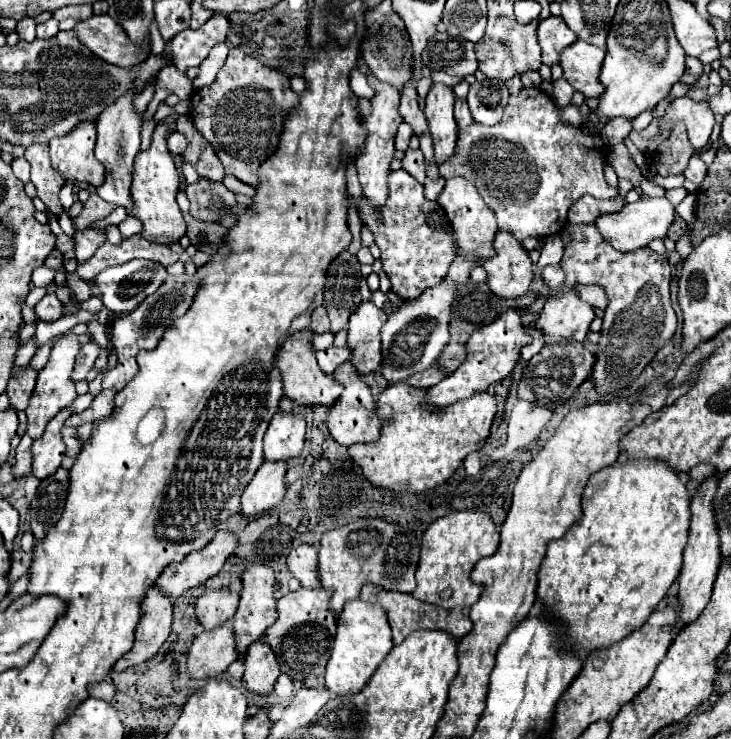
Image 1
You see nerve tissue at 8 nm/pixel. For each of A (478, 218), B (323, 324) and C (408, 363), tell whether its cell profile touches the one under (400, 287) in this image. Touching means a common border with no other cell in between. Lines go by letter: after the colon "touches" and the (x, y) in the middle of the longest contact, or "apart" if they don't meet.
A: touches (450, 226)
B: apart
C: touches (423, 291)

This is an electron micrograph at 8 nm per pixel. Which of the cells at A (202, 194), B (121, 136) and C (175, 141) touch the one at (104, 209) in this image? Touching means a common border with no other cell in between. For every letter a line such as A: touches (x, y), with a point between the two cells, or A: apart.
A: apart
B: touches (105, 200)
C: apart

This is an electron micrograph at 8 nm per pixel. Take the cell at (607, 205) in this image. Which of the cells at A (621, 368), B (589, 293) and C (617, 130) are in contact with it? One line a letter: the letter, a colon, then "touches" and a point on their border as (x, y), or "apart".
A: touches (580, 225)
B: apart
C: apart

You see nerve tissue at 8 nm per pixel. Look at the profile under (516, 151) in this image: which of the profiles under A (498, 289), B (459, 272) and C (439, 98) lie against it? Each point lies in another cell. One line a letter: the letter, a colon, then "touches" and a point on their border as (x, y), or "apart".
A: touches (511, 234)
B: apart
C: touches (454, 148)

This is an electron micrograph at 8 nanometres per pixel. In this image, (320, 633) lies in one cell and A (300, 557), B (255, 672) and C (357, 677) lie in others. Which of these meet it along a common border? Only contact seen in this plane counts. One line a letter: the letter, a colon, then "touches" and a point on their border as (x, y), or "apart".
A: touches (310, 588)
B: touches (273, 654)
C: touches (331, 649)

